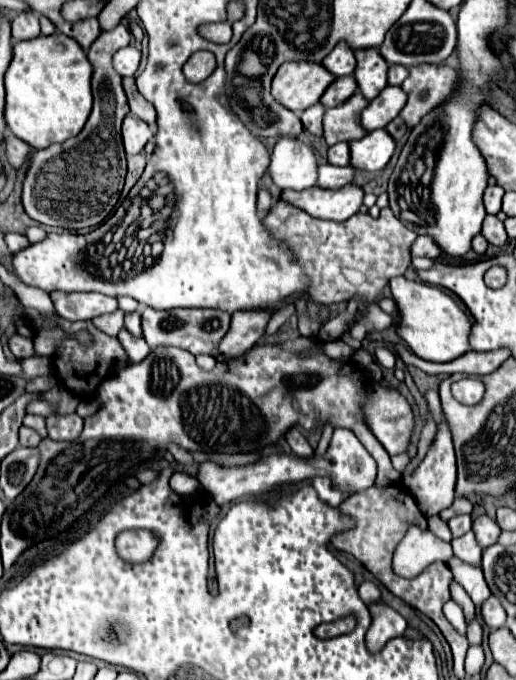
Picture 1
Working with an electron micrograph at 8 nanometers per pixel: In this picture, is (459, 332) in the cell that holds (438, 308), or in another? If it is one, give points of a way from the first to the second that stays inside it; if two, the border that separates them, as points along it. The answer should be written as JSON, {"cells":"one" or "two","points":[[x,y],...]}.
{"cells":"one","points":[[453,323]]}

